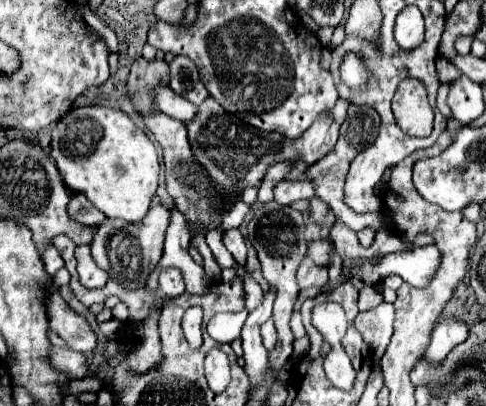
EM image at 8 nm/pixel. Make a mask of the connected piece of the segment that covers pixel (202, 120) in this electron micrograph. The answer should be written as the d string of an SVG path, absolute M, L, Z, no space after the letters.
M207 97L199 107L197 117L187 123L189 143L195 153L195 159L199 159L199 163L207 169L213 183L217 187L221 187L227 197L237 197L245 189L245 183L255 185L257 181L261 181L263 173L273 163L303 161L307 165L313 165L321 157L325 157L337 143L339 127L347 115L349 103L339 99L335 107L337 107L337 113L319 117L315 121L315 125L311 125L299 139L283 139L279 133L259 131L259 129L243 123L235 115L227 113L213 97Z

